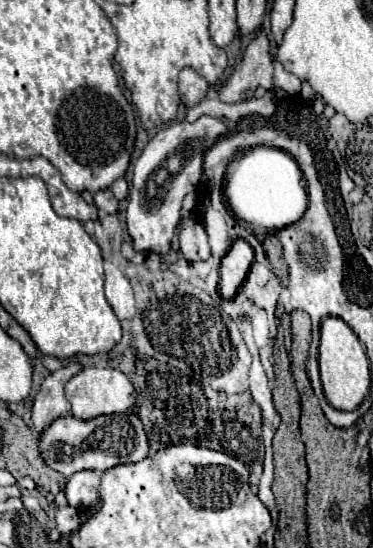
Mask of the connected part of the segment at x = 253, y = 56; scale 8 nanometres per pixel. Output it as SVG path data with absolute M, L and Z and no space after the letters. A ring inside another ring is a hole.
M264 27L256 35L256 39L246 47L242 61L234 67L232 77L220 89L218 97L224 103L246 101L254 95L258 85L262 85L266 89L274 89L274 93L280 95L280 89L274 87L274 67L272 67L272 55L270 55L270 41L268 41Z

